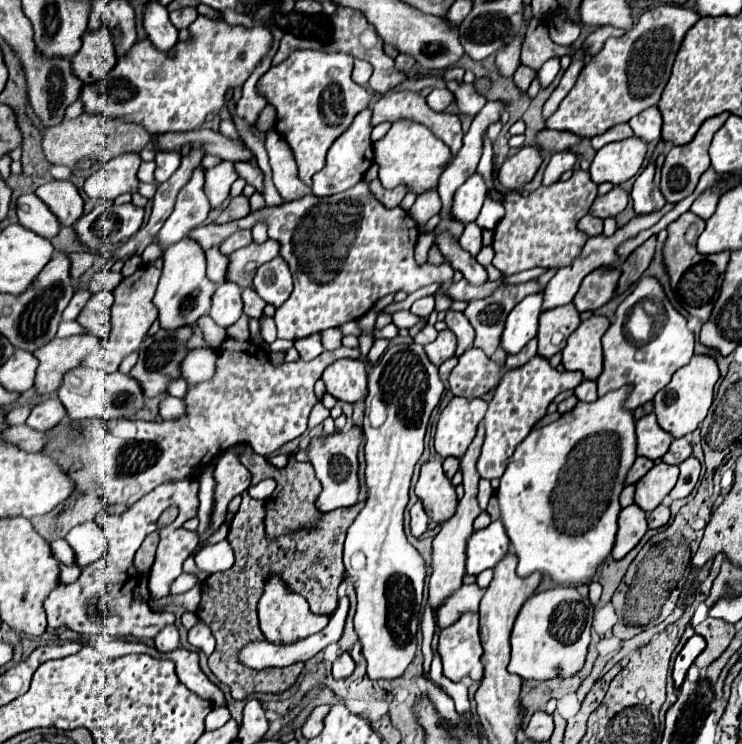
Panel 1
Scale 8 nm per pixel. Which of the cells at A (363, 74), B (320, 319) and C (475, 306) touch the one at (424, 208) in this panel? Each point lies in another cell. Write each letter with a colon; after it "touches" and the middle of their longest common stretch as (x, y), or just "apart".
A: apart
B: touches (412, 218)
C: apart

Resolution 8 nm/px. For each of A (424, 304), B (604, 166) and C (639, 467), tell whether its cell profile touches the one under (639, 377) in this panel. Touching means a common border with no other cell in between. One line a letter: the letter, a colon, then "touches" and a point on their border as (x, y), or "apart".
A: apart
B: apart
C: apart

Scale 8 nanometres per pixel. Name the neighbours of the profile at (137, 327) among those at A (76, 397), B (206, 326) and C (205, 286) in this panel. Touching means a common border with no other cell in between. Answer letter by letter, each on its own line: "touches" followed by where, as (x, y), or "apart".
A: touches (99, 369)
B: apart
C: touches (154, 293)

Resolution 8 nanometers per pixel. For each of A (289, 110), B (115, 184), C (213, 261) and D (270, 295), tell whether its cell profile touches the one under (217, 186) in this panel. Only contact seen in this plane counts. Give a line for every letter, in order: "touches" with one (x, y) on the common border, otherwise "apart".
A: apart
B: apart
C: apart
D: apart

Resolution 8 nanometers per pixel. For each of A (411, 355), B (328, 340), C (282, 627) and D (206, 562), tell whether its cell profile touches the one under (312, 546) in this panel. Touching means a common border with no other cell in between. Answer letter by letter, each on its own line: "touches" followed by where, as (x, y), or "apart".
A: touches (345, 537)
B: apart
C: touches (293, 591)
D: touches (233, 562)

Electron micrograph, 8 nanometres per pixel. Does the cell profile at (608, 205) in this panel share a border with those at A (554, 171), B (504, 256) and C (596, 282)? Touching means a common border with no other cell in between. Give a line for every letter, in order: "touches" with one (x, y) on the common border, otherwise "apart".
A: apart
B: touches (591, 204)
C: apart

